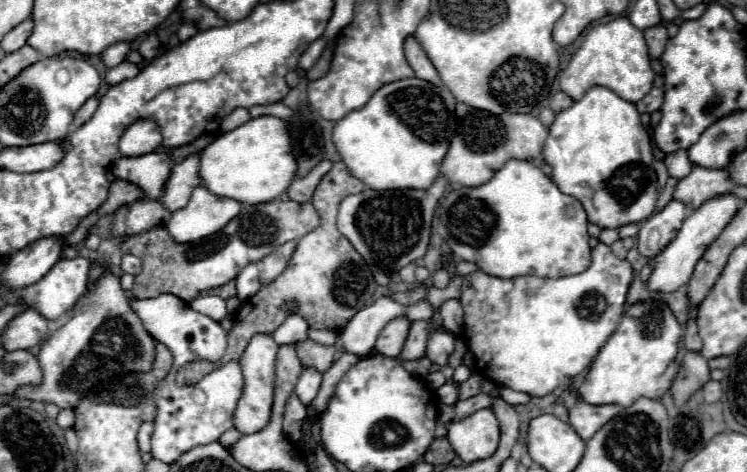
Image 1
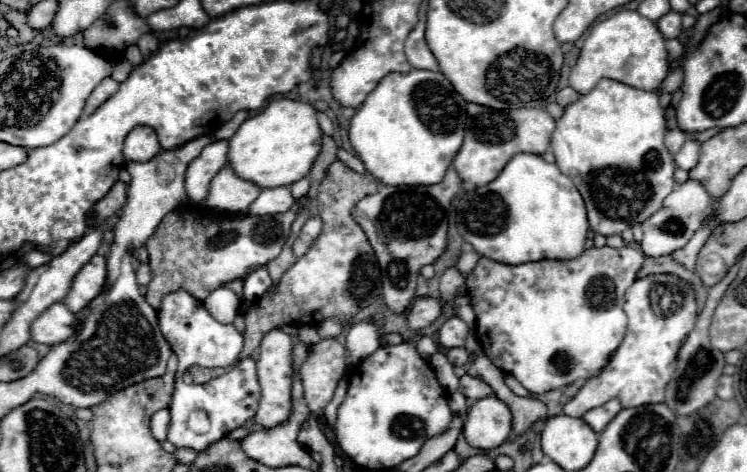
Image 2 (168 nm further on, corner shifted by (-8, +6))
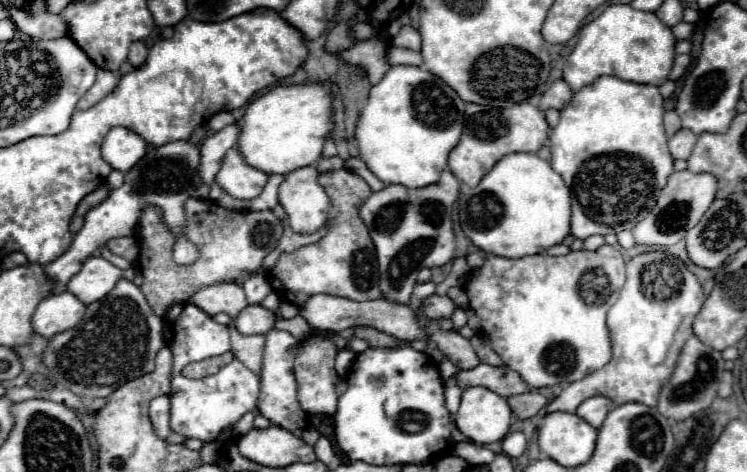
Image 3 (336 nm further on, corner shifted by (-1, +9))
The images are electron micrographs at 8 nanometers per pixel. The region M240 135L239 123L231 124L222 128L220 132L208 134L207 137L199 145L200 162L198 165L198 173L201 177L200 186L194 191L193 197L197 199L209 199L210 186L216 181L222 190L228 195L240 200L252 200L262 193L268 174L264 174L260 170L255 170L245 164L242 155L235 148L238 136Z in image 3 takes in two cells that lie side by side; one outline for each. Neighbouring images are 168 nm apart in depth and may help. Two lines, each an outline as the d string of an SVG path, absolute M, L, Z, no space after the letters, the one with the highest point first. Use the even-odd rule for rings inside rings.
M239 123L222 128L220 132L208 134L199 145L200 162L198 173L201 177L200 186L194 191L193 197L209 199L210 186L215 182L224 155L237 144L240 135Z
M235 147L224 155L215 181L228 195L240 200L252 200L262 193L268 174L245 164Z

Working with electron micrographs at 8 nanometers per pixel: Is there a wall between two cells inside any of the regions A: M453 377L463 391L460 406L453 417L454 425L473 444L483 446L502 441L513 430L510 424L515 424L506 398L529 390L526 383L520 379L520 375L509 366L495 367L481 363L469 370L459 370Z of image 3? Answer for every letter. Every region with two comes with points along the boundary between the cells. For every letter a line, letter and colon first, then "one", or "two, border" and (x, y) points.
A: two, border (463, 391), (473, 385), (485, 386), (505, 398)

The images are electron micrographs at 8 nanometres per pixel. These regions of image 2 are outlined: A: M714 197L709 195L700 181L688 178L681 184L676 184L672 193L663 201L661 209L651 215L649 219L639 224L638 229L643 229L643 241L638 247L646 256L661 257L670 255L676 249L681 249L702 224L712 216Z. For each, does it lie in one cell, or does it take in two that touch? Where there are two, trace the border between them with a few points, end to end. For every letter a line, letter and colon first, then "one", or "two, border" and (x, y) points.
A: one

